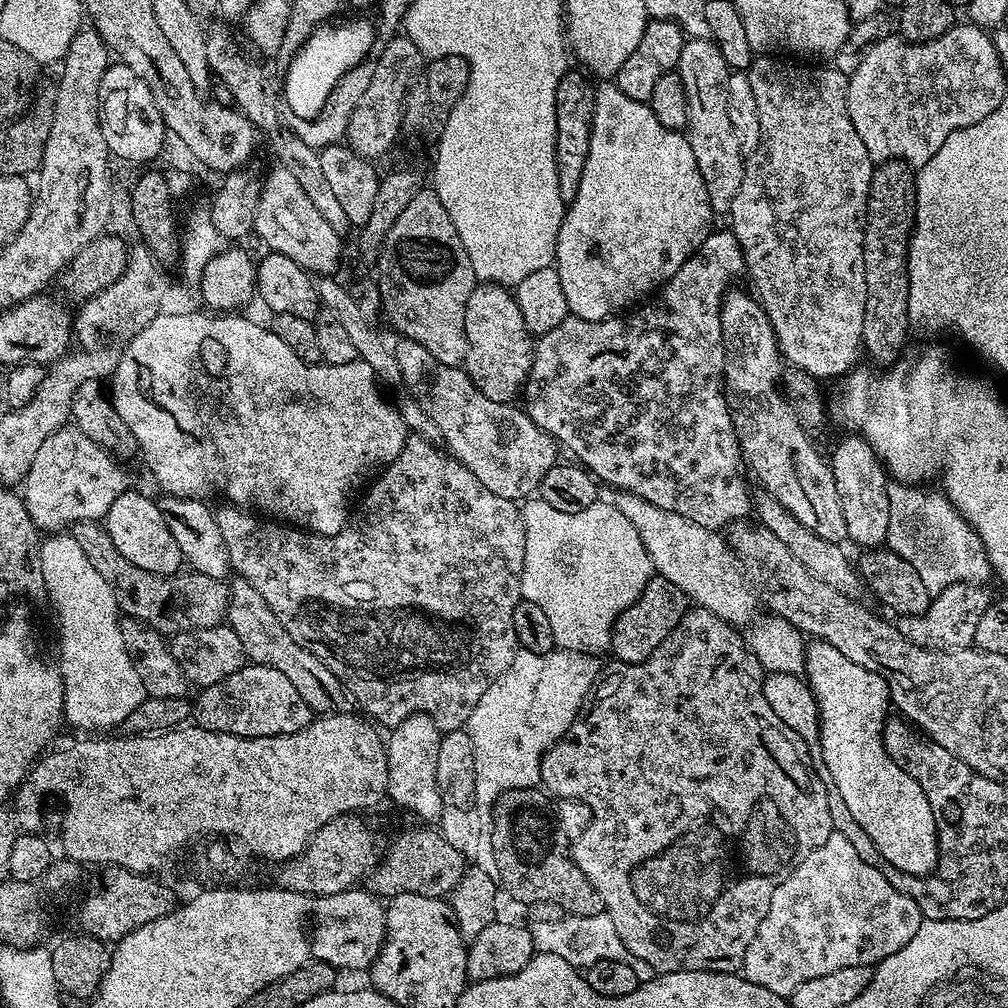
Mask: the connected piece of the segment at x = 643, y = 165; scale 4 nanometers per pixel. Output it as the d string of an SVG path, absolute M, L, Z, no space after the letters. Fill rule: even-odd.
M615 82L601 84L594 98L590 154L586 154L586 166L582 166L578 194L564 209L554 261L568 311L583 320L607 320L651 297L682 262L692 257L714 228L710 198L687 135L662 126L647 102L626 98Z

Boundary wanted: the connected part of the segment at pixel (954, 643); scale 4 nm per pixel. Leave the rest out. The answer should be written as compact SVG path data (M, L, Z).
M958 583L954 590L945 590L933 595L930 606L922 614L902 616L895 621L897 630L914 646L933 648L934 650L954 650L969 648L978 628L978 618L982 616L992 601L992 594L983 585Z

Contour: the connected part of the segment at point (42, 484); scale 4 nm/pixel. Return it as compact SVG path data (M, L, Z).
M75 426L60 428L46 442L42 442L38 455L30 465L22 485L24 505L30 514L30 518L44 534L56 534L61 530L71 529L73 524L81 524L84 520L103 521L104 516L114 506L114 498L118 494L129 491L128 472L117 457L111 452L98 446L98 442L90 442L86 434L82 434Z

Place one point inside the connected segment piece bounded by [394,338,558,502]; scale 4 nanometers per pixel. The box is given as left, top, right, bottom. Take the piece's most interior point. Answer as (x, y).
(509, 454)

